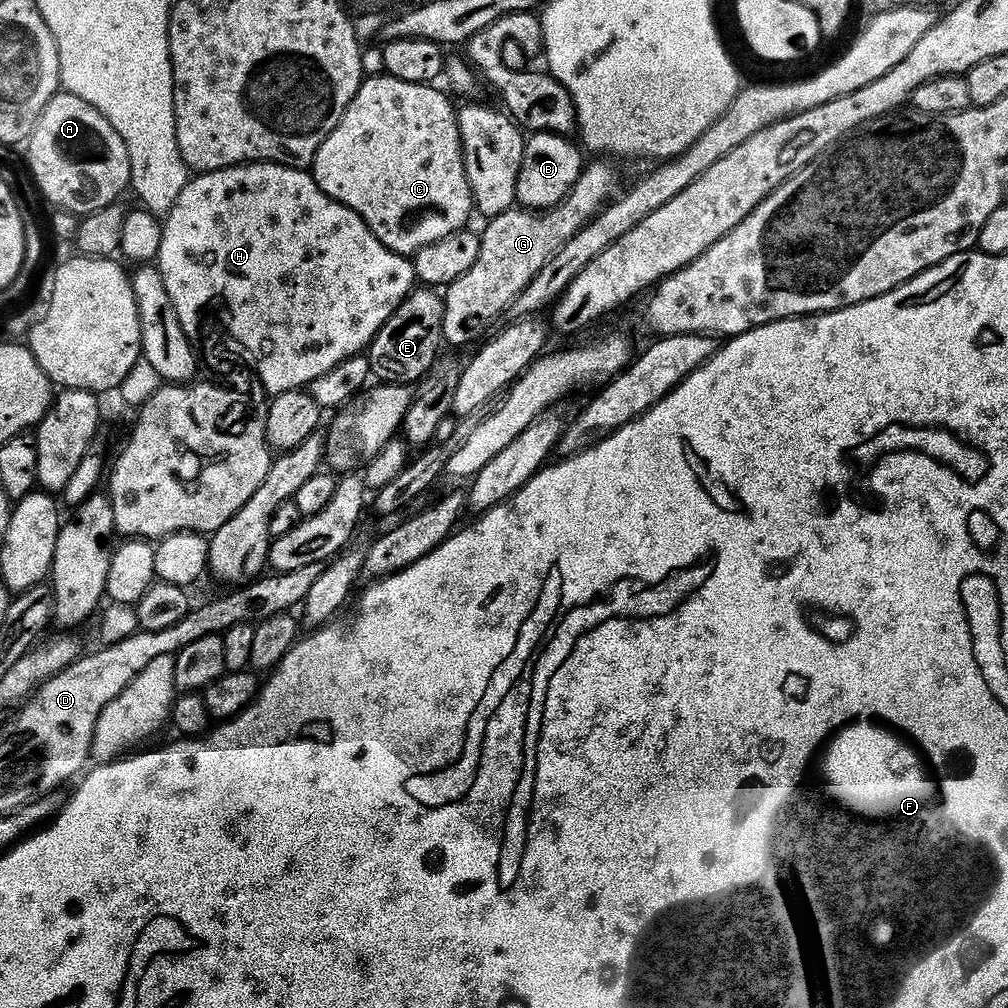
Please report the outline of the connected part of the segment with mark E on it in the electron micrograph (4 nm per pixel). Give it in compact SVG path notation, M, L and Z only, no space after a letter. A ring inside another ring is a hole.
M413 287L407 298L398 306L398 310L394 310L394 314L380 327L376 337L368 345L366 355L368 358L369 373L377 381L386 384L406 384L412 386L423 379L427 372L431 370L432 364L435 363L438 353L441 351L439 348L442 348L440 326L442 324L443 313L444 298L435 287Z

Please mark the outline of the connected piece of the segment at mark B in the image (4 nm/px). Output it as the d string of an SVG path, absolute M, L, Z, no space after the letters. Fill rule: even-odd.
M532 132L524 146L524 161L516 183L516 204L525 210L547 210L561 204L576 185L582 171L580 152L567 136Z

